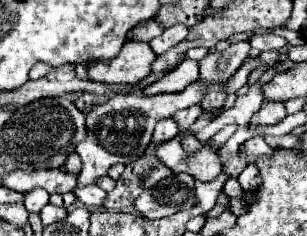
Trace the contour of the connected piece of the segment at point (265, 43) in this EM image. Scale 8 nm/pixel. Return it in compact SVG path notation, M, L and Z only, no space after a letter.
M261 34L261 36L253 36L249 44L259 52L267 52L267 50L281 50L287 44L287 40L275 34Z

